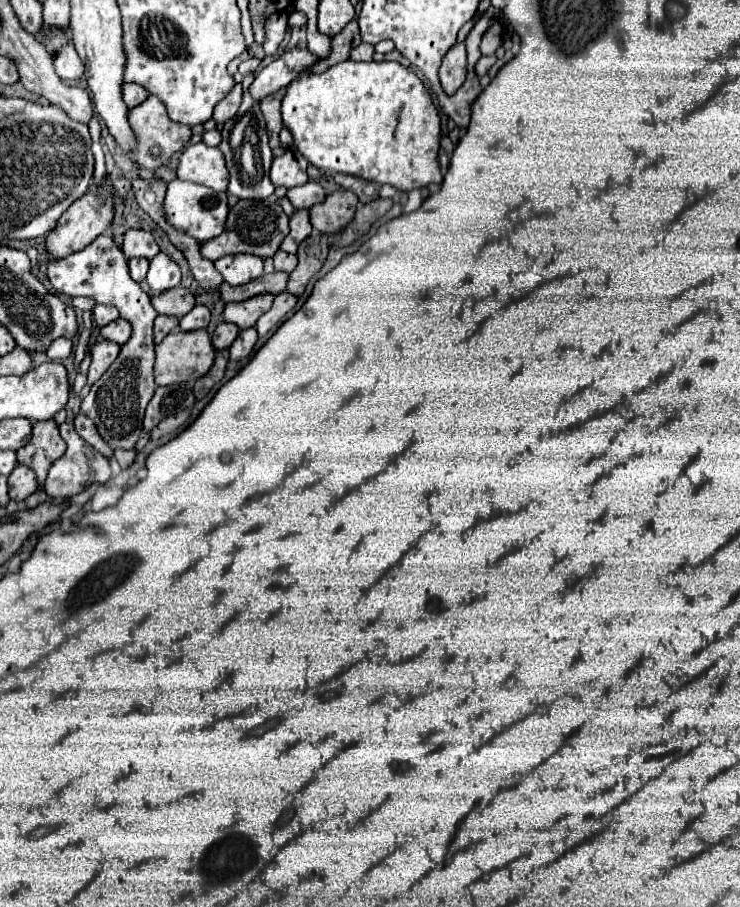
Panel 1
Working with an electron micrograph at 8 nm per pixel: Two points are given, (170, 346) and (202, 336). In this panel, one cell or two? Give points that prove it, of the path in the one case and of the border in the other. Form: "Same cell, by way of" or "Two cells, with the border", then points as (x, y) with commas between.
Same cell, by way of (174, 348), (192, 338)

